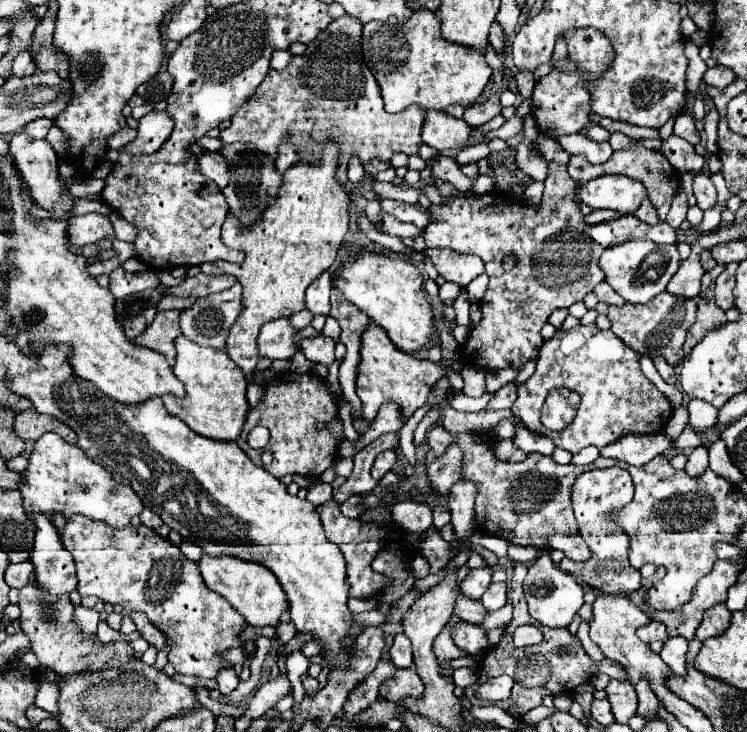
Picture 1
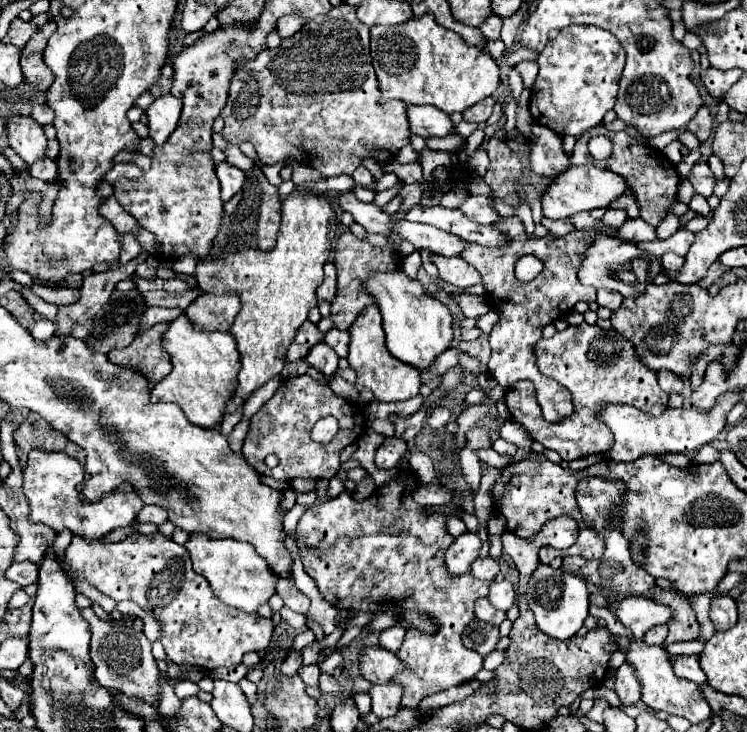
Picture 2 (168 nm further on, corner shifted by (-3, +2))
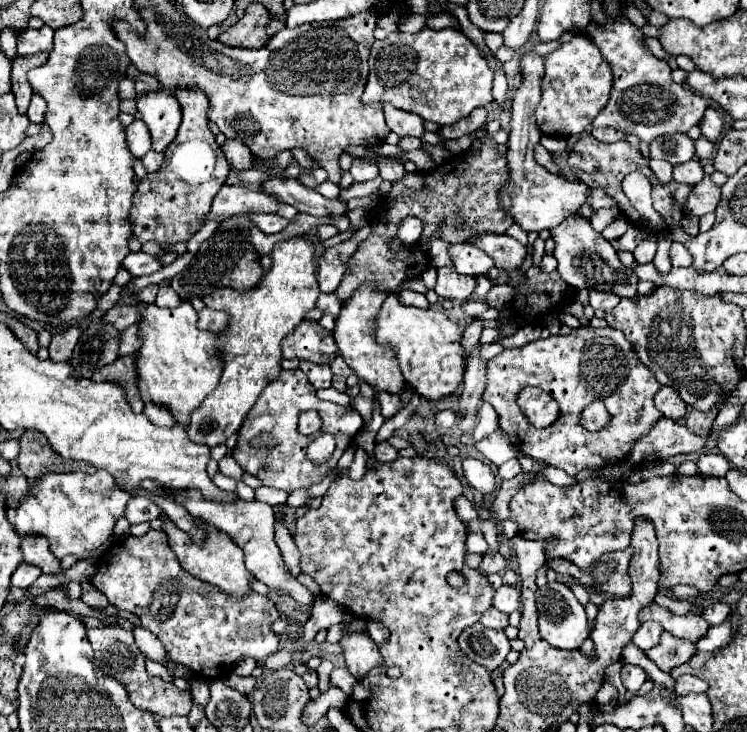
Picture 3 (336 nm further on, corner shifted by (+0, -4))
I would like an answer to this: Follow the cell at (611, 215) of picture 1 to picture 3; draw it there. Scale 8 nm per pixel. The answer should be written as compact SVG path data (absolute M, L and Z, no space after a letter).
M618 218L614 224L610 224L610 226L602 232L602 236L604 236L608 242L612 242L612 240L618 240L626 230L628 230L628 222L626 222L624 218Z

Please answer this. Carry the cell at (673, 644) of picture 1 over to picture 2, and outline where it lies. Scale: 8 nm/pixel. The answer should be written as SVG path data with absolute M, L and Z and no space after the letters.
M689 654L689 656L677 656L673 660L673 670L679 678L687 678L687 680L693 680L697 684L703 684L705 682L705 672L701 670L699 666L699 660L697 660L697 654Z

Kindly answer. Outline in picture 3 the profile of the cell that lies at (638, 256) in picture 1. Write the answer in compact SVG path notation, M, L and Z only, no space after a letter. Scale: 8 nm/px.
M572 214L566 220L562 220L558 226L550 228L550 234L556 242L554 258L558 260L558 272L566 284L570 284L572 288L614 292L622 298L636 296L636 284L638 284L636 276L632 274L632 270L620 264L612 244L604 240L600 232L592 230L586 218L582 218L580 214Z

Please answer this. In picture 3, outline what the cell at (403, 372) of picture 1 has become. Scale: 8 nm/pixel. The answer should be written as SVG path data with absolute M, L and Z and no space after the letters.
M372 282L360 284L356 288L356 292L352 294L352 298L348 298L342 304L342 310L340 310L340 314L336 318L336 326L334 326L334 338L336 338L336 344L340 346L342 358L358 374L360 380L368 382L376 390L398 394L398 392L402 392L402 386L406 382L400 374L400 368L396 362L396 352L392 348L384 348L376 342L376 318L378 318L380 306L388 298L388 294L390 294L388 290L380 290Z

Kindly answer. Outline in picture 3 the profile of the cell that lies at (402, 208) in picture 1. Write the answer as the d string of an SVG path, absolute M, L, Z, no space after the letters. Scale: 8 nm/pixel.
M502 234L496 238L480 238L480 242L474 242L480 250L484 250L490 258L494 258L496 268L500 270L518 270L528 254L526 246L518 240Z

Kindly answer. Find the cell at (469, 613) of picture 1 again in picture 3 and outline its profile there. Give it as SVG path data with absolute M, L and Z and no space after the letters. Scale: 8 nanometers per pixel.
M494 606L486 610L486 614L480 618L480 622L486 626L486 628L496 628L496 630L502 630L508 626L508 614L496 610Z

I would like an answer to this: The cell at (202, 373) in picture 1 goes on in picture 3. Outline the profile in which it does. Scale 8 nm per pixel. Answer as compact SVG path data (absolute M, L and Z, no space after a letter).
M124 288L116 306L138 306L138 338L142 340L142 348L138 350L136 372L142 400L166 404L172 416L186 424L192 410L216 388L220 380L220 360L216 360L214 348L218 336L196 328L198 314L186 300L182 300L176 308L158 308L152 304L144 306L136 298L136 290Z

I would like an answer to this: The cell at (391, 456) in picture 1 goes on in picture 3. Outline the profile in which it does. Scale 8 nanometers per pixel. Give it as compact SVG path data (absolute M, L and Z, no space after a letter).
M380 442L380 444L376 444L376 448L374 448L374 458L380 460L380 462L392 462L396 456L398 456L398 454L396 454L396 448L390 446L388 442Z

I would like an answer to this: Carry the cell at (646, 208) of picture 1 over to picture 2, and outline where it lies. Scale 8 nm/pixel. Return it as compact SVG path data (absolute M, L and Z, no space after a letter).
M629 190L613 204L613 208L625 210L625 212L629 214L629 218L639 218L639 204L637 204L637 198L635 198L635 194L629 192Z

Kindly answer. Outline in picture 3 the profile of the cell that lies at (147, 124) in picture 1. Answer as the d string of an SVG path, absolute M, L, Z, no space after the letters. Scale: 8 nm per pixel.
M154 90L138 94L138 112L146 122L152 136L152 150L164 152L166 146L176 138L180 126L180 104L168 90Z

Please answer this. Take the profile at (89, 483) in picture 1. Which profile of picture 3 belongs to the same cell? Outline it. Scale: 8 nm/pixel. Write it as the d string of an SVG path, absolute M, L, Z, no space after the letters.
M98 470L94 474L46 474L28 490L26 500L16 510L14 530L20 536L38 534L48 538L50 550L56 558L74 554L80 560L88 560L112 536L116 520L124 516L128 498L130 492L118 488L116 480L106 470Z

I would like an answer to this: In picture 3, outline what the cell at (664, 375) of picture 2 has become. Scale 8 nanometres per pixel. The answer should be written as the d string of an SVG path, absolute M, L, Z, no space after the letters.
M662 386L660 392L654 396L654 402L664 418L678 422L688 416L688 406L682 402L682 398L676 394L676 390L672 390L672 386Z

